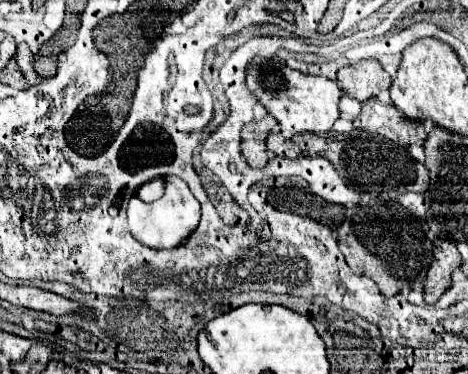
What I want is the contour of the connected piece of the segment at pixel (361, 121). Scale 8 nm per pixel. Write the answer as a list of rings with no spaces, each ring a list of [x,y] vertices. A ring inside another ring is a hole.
[[[371,98],[363,104],[361,114],[353,120],[353,128],[381,134],[387,140],[399,142],[401,146],[423,146],[427,138],[421,122],[407,120],[403,112],[397,110],[393,104],[381,104],[377,98]]]

